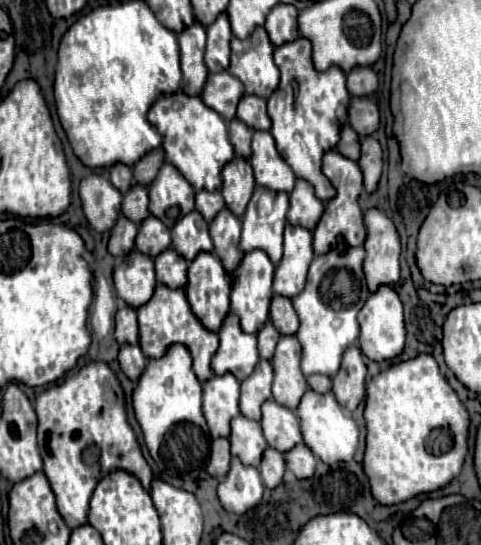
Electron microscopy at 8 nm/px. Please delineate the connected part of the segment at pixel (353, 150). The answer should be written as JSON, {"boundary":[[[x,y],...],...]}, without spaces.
{"boundary":[[[346,123],[342,125],[340,129],[340,141],[336,145],[338,153],[342,153],[344,157],[352,159],[352,161],[358,161],[360,157],[360,137],[356,135],[356,131],[352,131],[352,127]]]}

